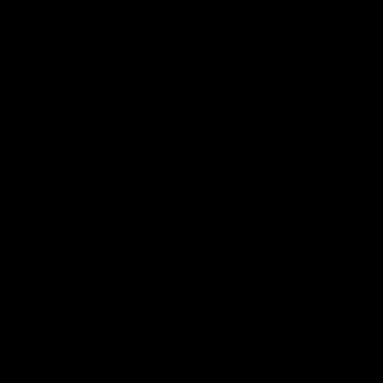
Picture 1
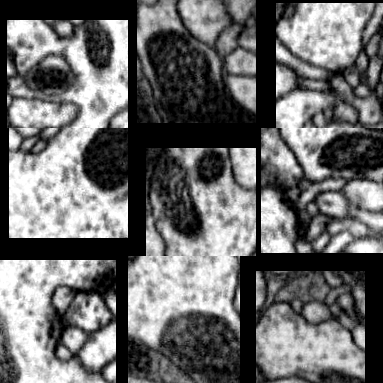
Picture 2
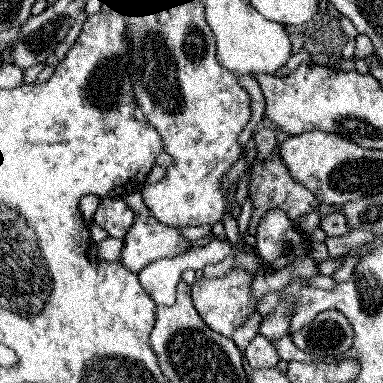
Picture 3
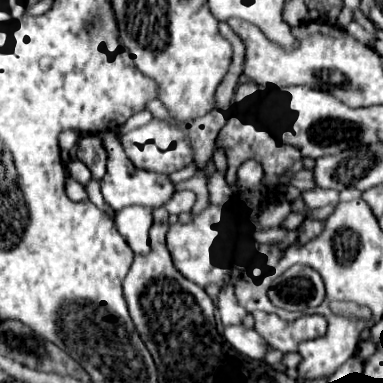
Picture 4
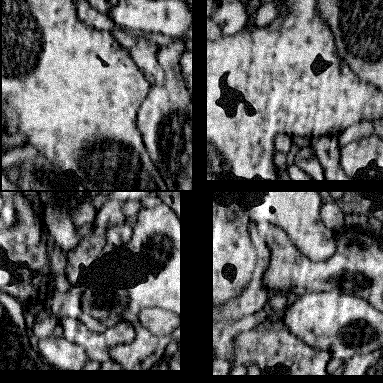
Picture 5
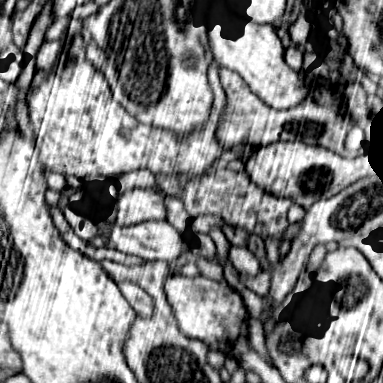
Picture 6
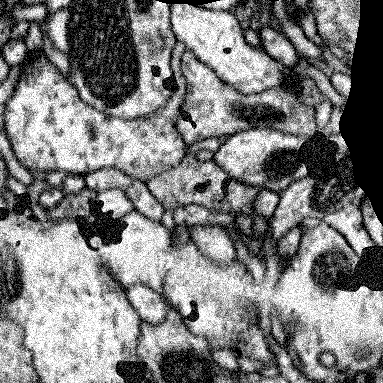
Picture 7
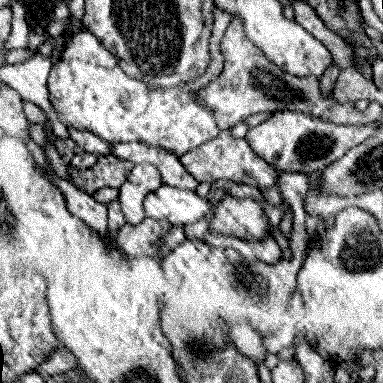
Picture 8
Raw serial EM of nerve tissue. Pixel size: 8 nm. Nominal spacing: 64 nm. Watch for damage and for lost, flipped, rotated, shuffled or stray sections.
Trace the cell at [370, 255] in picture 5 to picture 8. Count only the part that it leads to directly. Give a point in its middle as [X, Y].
[251, 84]

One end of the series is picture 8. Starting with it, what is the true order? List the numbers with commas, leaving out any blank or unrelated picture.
8, 7, 6, 5, 4, 3, 2

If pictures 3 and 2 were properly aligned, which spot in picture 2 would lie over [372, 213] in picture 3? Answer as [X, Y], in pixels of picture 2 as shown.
[360, 191]

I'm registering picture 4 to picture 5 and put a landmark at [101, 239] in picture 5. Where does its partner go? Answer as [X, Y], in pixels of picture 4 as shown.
[293, 230]

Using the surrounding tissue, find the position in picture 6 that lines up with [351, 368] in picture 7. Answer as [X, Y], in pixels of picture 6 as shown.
[342, 382]

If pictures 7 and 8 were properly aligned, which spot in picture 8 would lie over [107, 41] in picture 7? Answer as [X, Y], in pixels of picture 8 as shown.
[153, 12]

